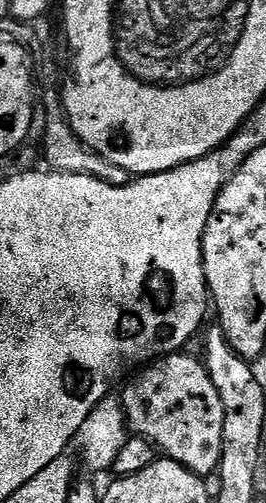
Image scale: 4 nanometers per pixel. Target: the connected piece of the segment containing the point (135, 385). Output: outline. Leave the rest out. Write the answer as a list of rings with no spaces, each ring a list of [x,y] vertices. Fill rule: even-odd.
[[[186,354],[160,356],[144,365],[124,388],[121,403],[132,435],[149,440],[162,457],[172,458],[189,472],[206,476],[219,468],[225,411],[204,363]]]

